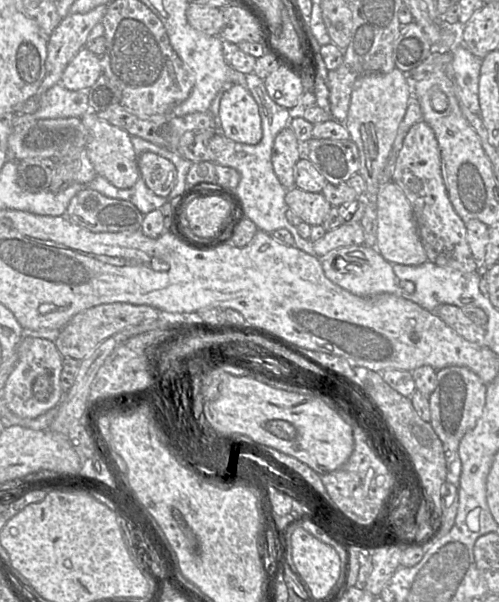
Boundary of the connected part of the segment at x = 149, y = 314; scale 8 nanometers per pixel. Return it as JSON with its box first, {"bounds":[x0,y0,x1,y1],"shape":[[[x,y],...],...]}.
{"bounds":[55,303,168,361],"shape":[[[111,303],[111,304],[102,304],[102,305],[98,305],[92,308],[89,308],[87,310],[84,310],[80,313],[78,313],[77,315],[75,315],[61,330],[59,336],[57,337],[57,339],[55,340],[55,346],[57,348],[57,350],[59,351],[59,353],[61,354],[61,356],[64,357],[71,357],[73,359],[76,359],[78,361],[82,361],[84,360],[87,356],[89,356],[103,341],[105,341],[106,339],[112,337],[113,335],[121,332],[122,330],[128,328],[128,327],[134,327],[137,325],[140,325],[141,323],[145,322],[145,321],[152,321],[157,319],[158,317],[161,317],[163,314],[168,314],[168,313],[163,313],[160,310],[151,307],[151,306],[147,306],[147,305],[133,305],[133,304],[128,304],[128,303]]]}

